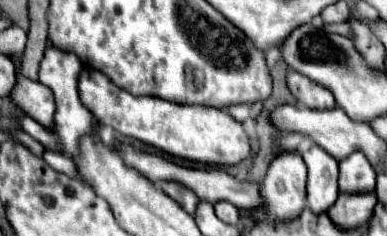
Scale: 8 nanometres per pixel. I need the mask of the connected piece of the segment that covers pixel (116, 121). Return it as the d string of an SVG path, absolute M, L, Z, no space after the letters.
M82 68L82 78L78 78L78 94L94 118L110 124L116 132L164 150L166 154L224 166L238 164L250 156L250 138L242 130L242 124L224 110L208 106L182 106L152 96L136 98L114 86L114 82L110 82L110 78L102 72L88 68Z

